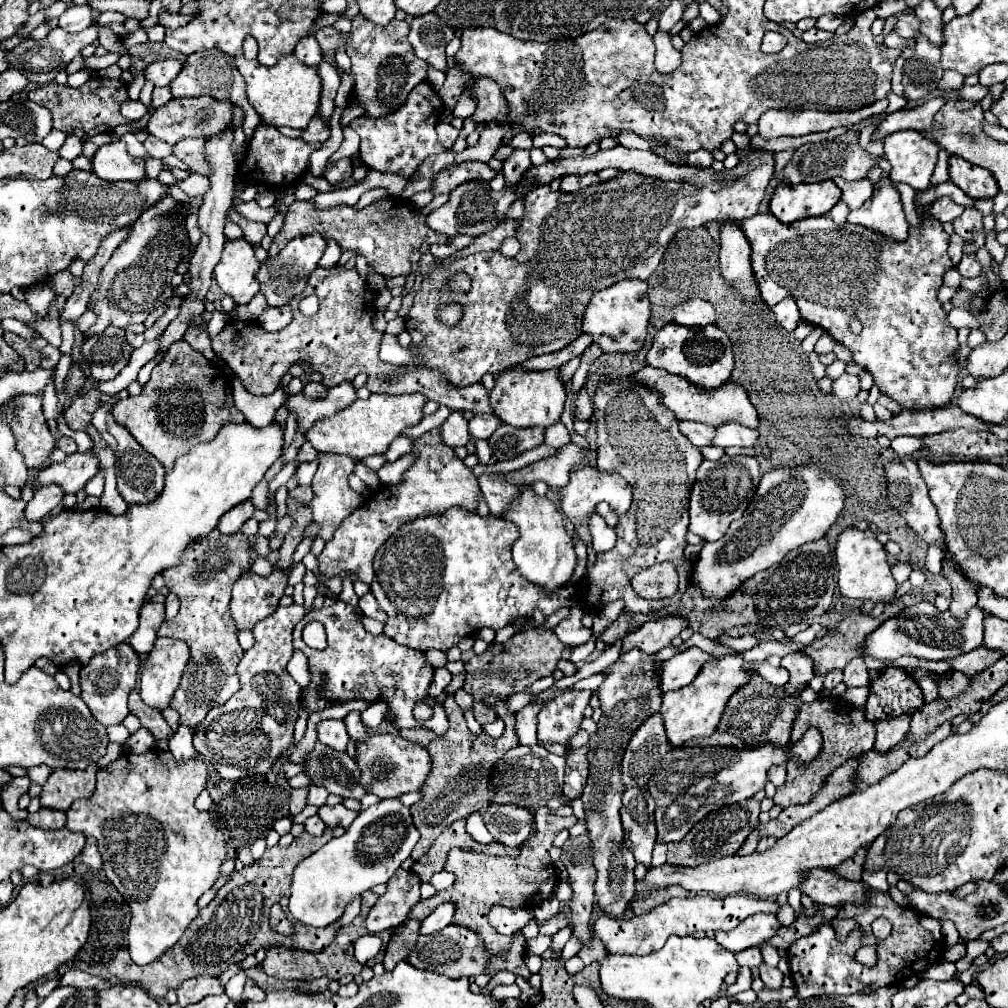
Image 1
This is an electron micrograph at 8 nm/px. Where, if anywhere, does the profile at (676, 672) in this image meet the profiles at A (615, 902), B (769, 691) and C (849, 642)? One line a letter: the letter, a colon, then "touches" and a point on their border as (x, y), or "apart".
A: touches (659, 678)
B: apart
C: apart

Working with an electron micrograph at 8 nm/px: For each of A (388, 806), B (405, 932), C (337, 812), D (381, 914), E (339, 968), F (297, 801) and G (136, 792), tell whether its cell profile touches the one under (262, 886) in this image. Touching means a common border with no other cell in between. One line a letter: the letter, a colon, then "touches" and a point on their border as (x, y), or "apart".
A: touches (299, 863)
B: apart
C: touches (336, 826)
D: apart
E: touches (306, 950)
F: apart
G: touches (166, 950)

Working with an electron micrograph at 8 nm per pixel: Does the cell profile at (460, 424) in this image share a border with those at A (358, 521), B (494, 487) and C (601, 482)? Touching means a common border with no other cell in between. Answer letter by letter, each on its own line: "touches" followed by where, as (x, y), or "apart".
A: touches (443, 439)
B: apart
C: apart

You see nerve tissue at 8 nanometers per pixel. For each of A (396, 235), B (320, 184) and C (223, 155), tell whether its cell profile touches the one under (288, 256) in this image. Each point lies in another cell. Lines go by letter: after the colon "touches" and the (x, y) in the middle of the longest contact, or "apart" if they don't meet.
A: touches (299, 236)
B: apart
C: apart

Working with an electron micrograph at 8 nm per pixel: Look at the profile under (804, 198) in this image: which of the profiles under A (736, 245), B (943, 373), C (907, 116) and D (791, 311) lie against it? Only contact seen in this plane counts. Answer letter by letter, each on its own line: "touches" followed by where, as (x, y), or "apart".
A: apart
B: touches (796, 220)
C: apart
D: apart

